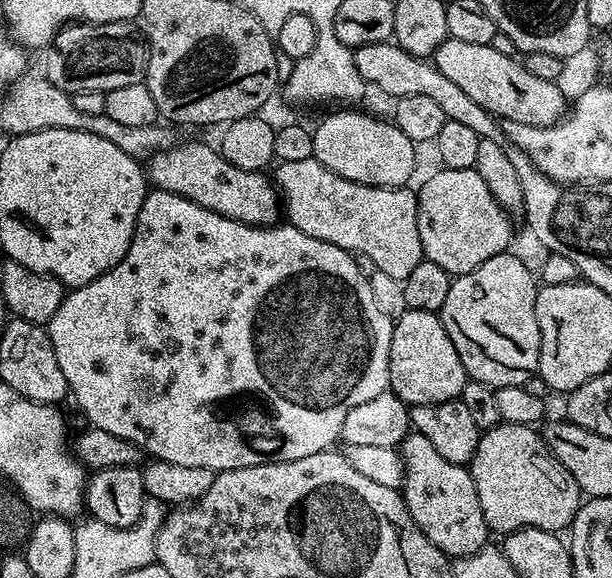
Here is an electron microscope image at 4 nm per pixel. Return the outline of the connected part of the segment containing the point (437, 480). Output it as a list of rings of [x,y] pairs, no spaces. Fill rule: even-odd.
[[[415,432],[407,434],[398,449],[404,465],[404,485],[402,487],[404,503],[414,524],[418,524],[418,528],[422,528],[422,532],[426,532],[426,540],[430,540],[430,544],[437,546],[452,560],[469,558],[471,554],[477,554],[478,551],[489,545],[490,531],[486,524],[486,516],[482,516],[482,504],[478,504],[478,488],[474,488],[471,469],[468,466],[450,464],[450,460],[445,460],[431,446],[430,440],[426,440],[426,436]]]

